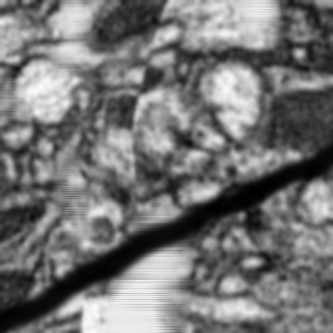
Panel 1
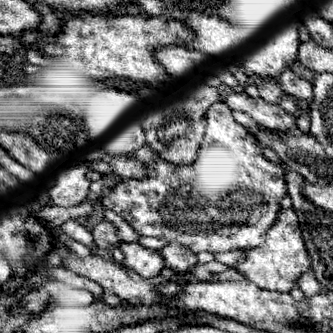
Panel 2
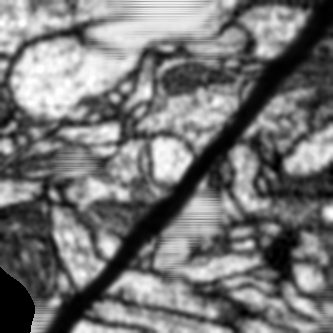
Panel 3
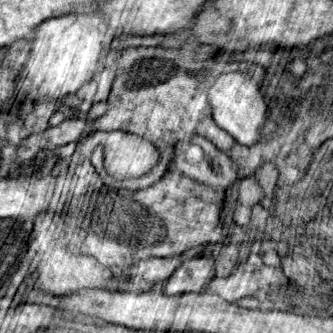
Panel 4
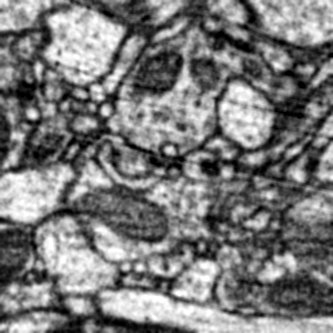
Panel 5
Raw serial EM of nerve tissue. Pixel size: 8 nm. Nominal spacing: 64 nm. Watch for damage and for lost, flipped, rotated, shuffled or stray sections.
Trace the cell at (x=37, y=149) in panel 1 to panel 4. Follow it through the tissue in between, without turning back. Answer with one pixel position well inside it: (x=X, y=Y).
(x=45, y=110)

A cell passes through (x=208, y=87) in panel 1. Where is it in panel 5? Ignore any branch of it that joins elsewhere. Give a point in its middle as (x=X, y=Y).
(x=245, y=117)

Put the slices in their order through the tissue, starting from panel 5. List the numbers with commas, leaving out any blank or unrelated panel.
5, 4, 3, 2, 1

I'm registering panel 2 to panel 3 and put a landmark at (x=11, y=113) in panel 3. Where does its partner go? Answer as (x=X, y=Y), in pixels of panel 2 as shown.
(x=290, y=61)

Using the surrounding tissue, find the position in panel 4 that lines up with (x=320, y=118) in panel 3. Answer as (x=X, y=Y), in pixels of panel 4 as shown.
(x=326, y=153)

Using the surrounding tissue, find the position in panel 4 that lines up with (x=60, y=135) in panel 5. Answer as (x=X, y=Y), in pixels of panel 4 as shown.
(x=54, y=144)

